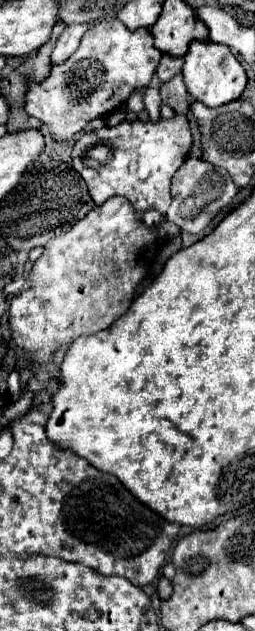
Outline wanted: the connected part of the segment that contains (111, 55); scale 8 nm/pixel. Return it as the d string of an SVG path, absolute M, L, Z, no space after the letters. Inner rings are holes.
M102 20L102 22L94 24L82 36L82 42L80 42L78 50L64 64L52 66L48 78L44 78L42 82L28 80L24 108L30 116L38 118L50 130L50 136L52 136L54 142L68 142L78 132L82 132L92 120L102 118L108 112L114 112L114 110L122 108L124 102L130 98L130 94L134 90L148 88L160 58L162 58L162 52L158 48L154 48L152 34L150 34L148 28L140 28L136 32L130 32L120 20Z

